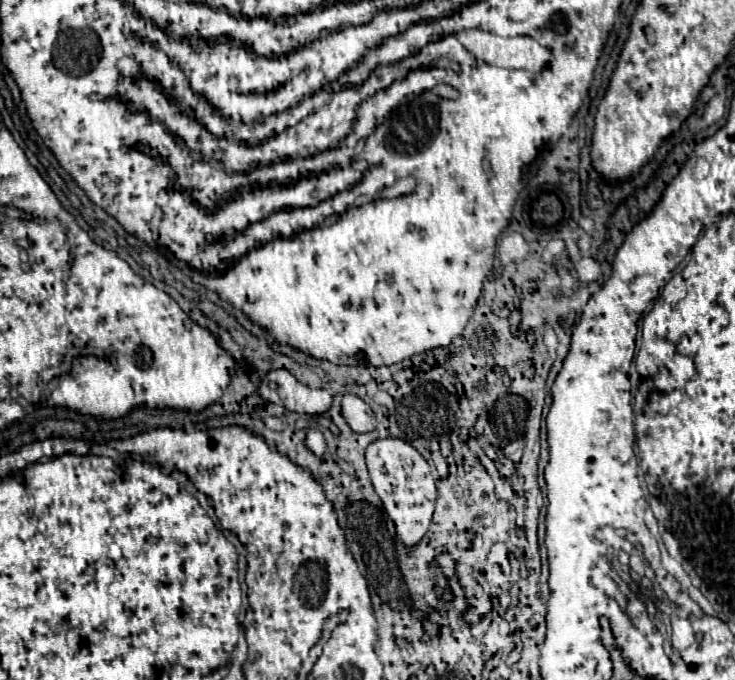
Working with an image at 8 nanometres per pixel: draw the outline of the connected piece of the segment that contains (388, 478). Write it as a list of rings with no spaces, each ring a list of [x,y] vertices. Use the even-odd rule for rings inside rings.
[[[389,437],[373,441],[367,447],[365,457],[367,457],[367,467],[369,467],[373,487],[383,501],[385,513],[395,523],[397,539],[401,539],[405,547],[417,545],[431,525],[431,515],[437,497],[437,493],[425,493],[425,481],[427,485],[435,487],[433,477],[431,475],[425,477],[425,469],[429,469],[429,463],[425,465],[421,453],[413,449],[409,443],[405,443],[403,439],[389,439]]]

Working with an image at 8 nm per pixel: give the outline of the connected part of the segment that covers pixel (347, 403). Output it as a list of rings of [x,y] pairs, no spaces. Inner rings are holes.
[[[357,395],[343,397],[343,417],[355,433],[369,433],[375,429],[371,407]]]

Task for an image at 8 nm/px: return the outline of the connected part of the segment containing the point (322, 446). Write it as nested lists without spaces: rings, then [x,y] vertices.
[[[310,430],[305,437],[305,447],[309,447],[309,451],[313,451],[315,455],[323,455],[327,449],[327,443],[320,431]]]

